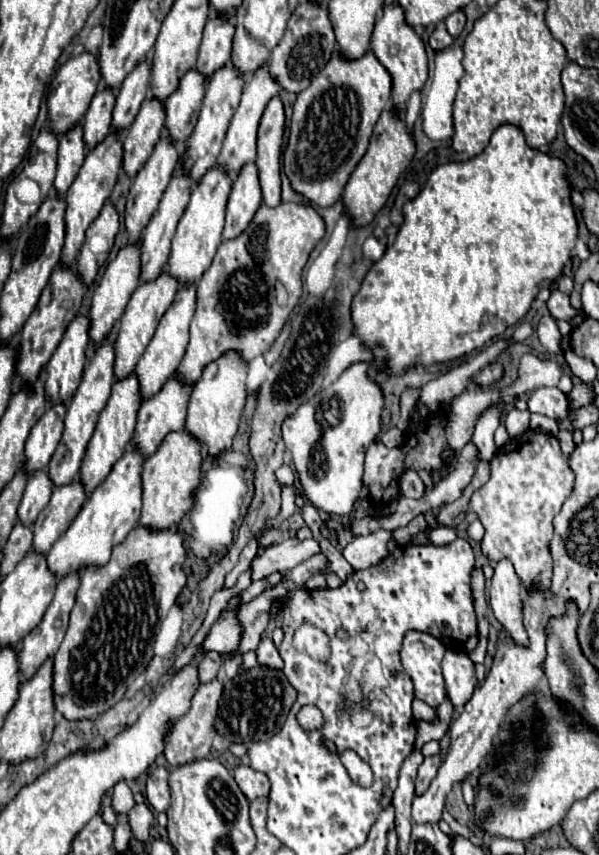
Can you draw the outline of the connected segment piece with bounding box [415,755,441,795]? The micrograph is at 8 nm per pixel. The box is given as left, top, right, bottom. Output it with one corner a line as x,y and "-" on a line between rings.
439,755
425,757
425,761
419,767
419,777
417,777
417,783
415,783
415,795
423,795
423,791
427,791
427,787
431,785
431,779
437,775
439,763
441,763

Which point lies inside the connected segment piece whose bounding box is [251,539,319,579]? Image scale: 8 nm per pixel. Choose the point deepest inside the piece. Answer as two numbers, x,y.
282,557

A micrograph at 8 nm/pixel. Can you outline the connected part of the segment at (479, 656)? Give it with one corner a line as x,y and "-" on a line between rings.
480,636
478,645
471,653
469,653
469,657
474,663
481,664
484,662
487,653
487,644
487,638

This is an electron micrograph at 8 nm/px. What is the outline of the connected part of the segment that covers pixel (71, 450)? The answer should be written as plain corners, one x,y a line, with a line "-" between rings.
107,337
103,341
103,345
95,351
93,359
89,359
85,371
83,371
83,379
75,391
75,395
71,397
69,405
67,405
67,415
65,415
65,429
63,429
63,437
51,457
51,463
47,467
47,475
51,475
51,483
53,487
61,487
61,485
69,485
71,481
77,479
79,475
79,467
87,449
87,443
95,431
97,425
97,417
103,411
103,407
107,405
107,399
111,395
111,385
113,385
113,345
111,345
113,337

